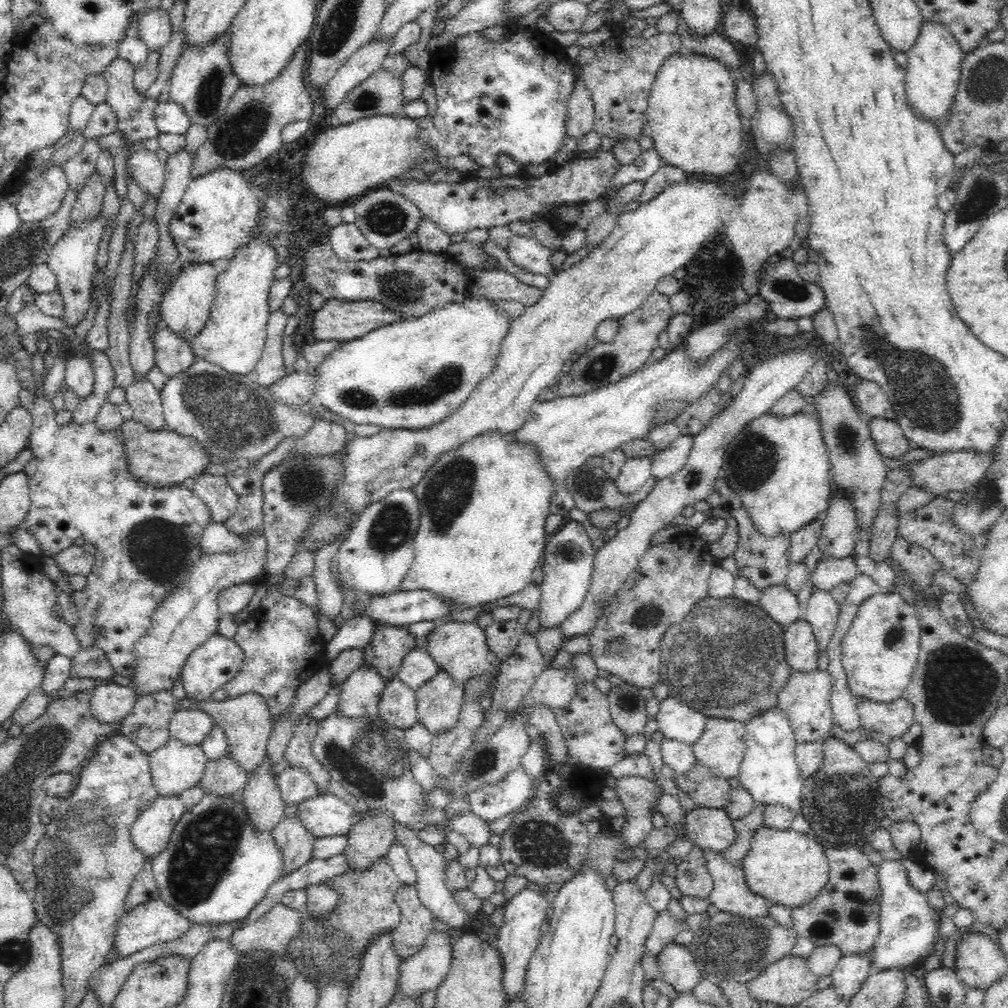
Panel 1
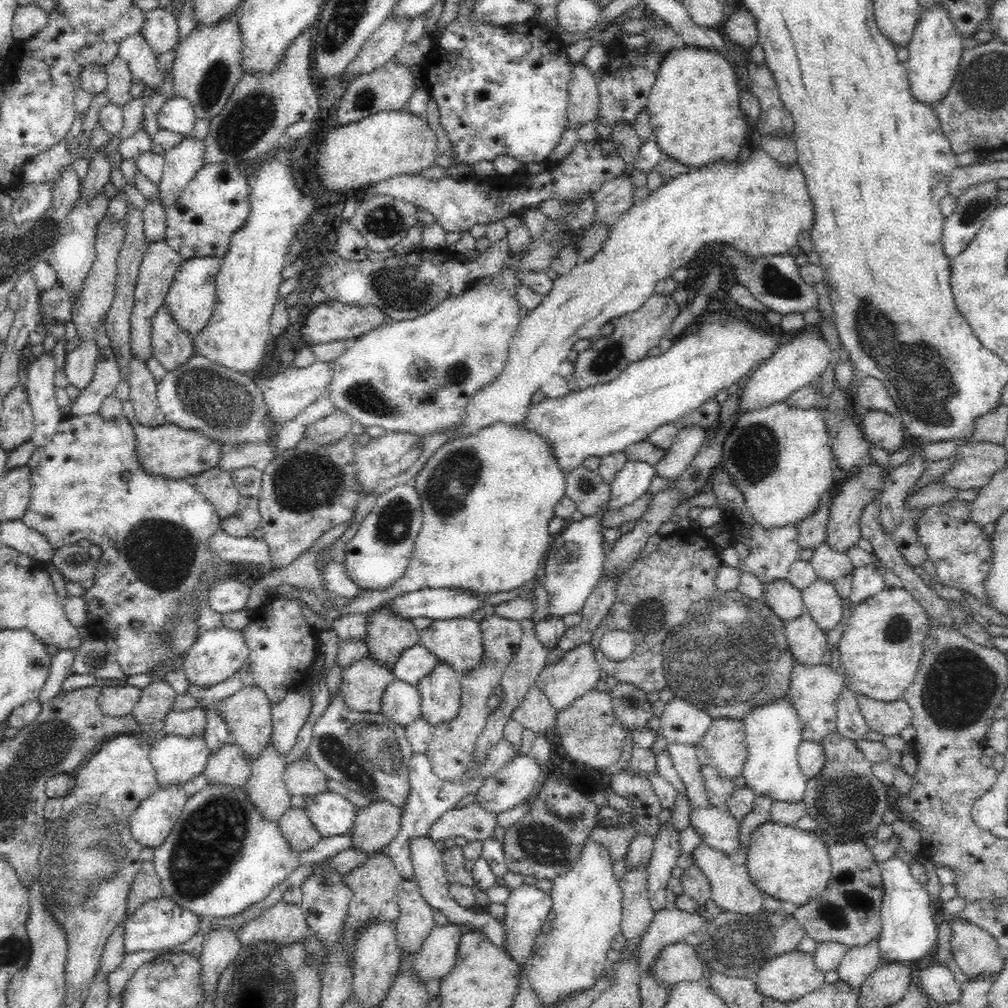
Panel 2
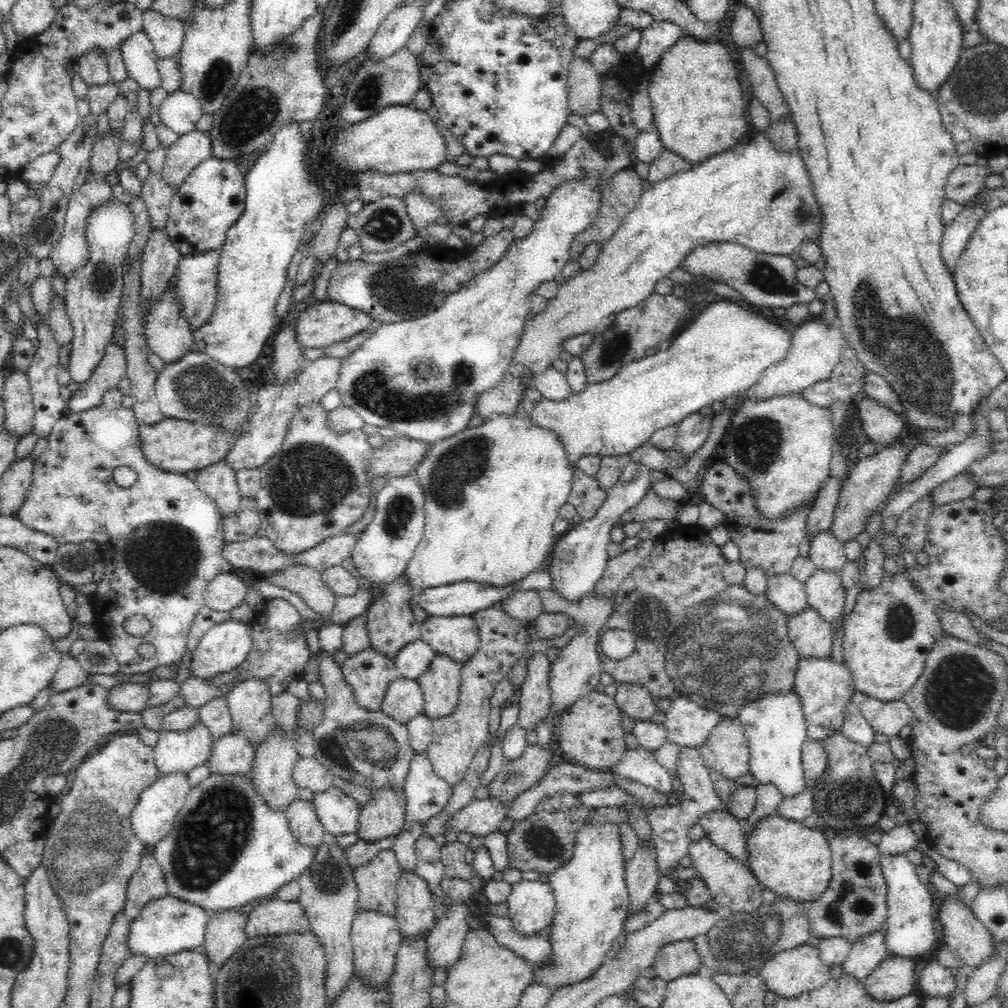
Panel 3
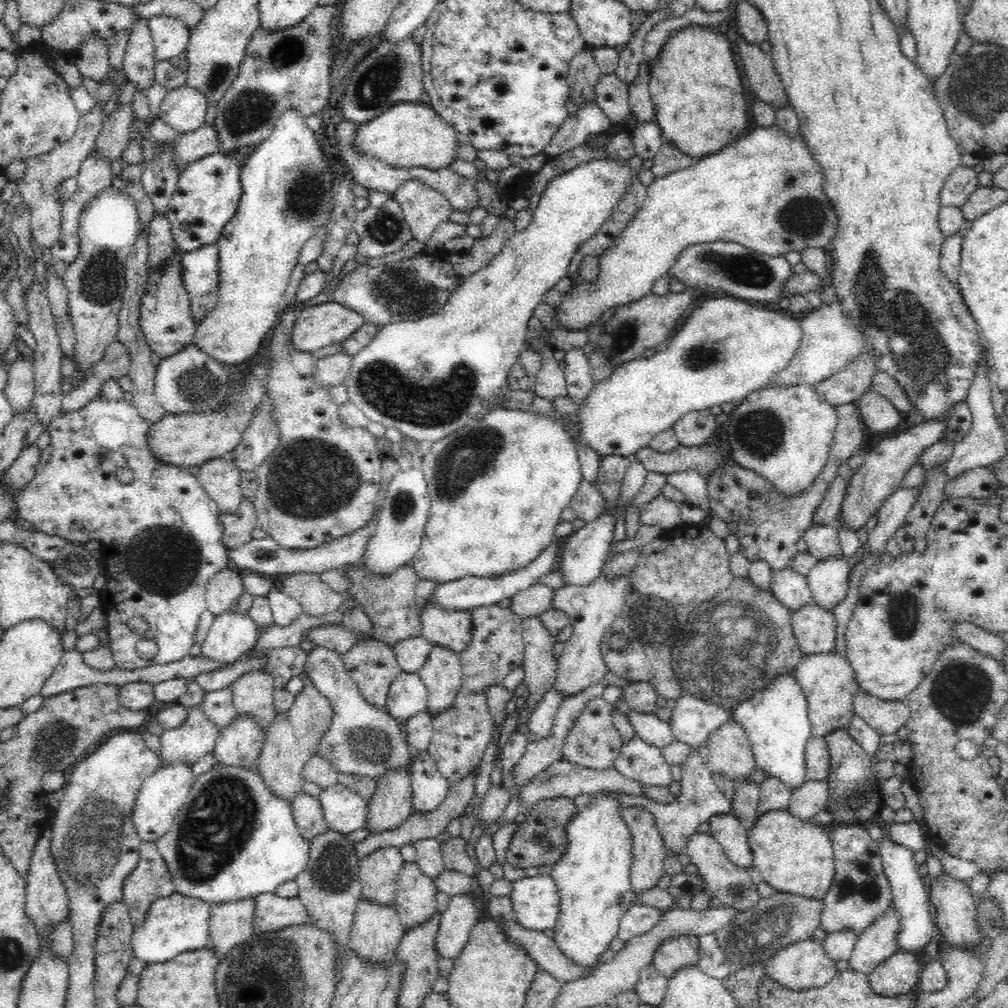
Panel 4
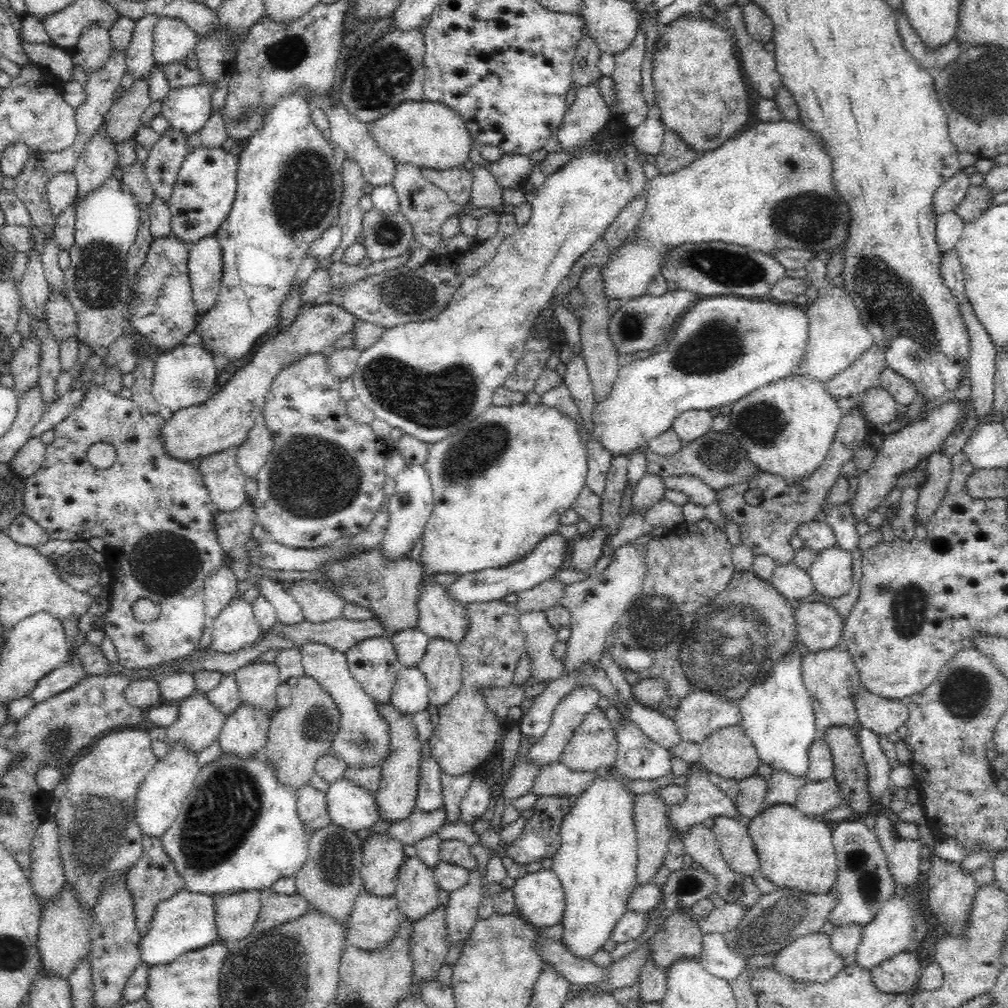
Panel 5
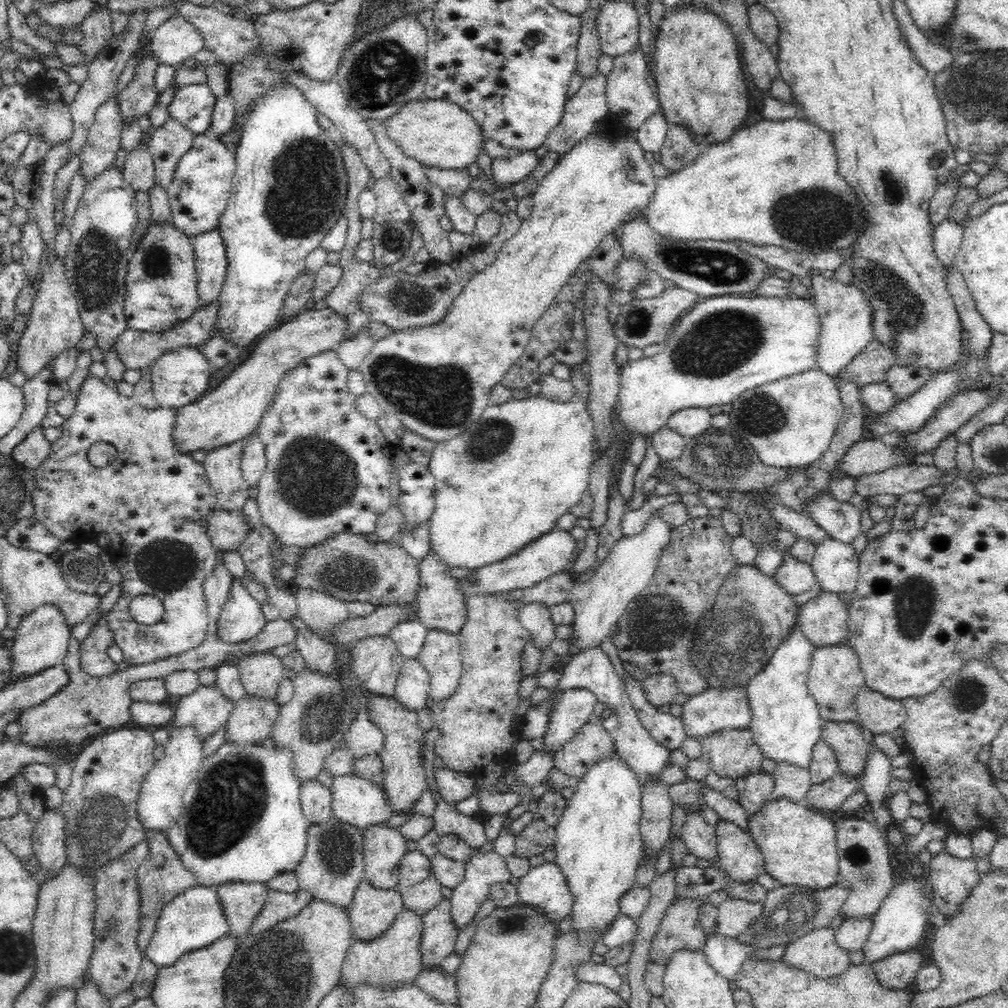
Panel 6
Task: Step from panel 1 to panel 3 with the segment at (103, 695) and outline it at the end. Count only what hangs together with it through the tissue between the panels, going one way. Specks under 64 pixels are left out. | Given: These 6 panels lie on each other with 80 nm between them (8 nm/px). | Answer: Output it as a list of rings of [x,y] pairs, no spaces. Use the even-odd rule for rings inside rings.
[[[126,681],[109,689],[109,705],[116,710],[140,713],[149,704],[150,691],[147,684]]]

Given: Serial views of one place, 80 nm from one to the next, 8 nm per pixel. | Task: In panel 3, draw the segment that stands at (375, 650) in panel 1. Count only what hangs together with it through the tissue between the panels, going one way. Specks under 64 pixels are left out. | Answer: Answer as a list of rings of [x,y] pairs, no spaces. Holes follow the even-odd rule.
[[[402,572],[398,578],[389,584],[374,585],[374,583],[370,583],[370,587],[374,591],[377,590],[378,593],[365,612],[370,644],[386,656],[394,658],[402,646],[421,638],[421,623],[416,620],[411,609],[414,591],[410,585],[410,578],[406,576],[405,572]]]

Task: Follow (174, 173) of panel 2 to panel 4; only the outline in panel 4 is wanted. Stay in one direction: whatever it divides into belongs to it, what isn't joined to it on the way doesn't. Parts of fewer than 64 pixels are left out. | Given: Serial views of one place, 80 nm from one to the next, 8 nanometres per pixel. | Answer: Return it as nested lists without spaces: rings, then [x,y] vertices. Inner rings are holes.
[[[206,122],[196,130],[178,135],[173,158],[177,162],[179,172],[182,172],[186,162],[192,162],[196,158],[214,152],[220,152],[220,139],[215,124]]]

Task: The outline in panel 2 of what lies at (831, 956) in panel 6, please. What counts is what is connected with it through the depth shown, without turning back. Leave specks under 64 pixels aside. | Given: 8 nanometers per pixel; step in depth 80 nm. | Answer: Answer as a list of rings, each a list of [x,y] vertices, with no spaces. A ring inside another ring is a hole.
[[[794,950],[766,962],[757,973],[756,989],[764,997],[795,1002],[825,986],[825,973],[814,963],[814,954]]]

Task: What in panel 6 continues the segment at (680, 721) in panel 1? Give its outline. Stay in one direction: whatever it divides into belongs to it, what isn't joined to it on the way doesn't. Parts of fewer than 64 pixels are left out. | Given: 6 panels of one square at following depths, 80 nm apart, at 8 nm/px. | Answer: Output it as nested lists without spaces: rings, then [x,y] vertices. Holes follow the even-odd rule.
[[[747,685],[708,688],[702,693],[691,696],[682,705],[681,719],[686,727],[686,735],[697,739],[704,738],[722,730],[749,730],[753,714],[749,705]]]

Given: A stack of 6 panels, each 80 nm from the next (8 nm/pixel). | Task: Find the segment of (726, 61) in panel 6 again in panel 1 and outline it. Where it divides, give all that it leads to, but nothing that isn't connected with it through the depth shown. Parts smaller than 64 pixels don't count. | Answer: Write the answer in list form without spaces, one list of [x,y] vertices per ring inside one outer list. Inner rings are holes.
[[[674,53],[662,63],[650,91],[645,116],[654,140],[653,146],[664,162],[685,170],[688,176],[718,178],[732,173],[745,148],[743,119],[736,105],[734,78],[732,70],[725,64],[705,54],[684,56]]]

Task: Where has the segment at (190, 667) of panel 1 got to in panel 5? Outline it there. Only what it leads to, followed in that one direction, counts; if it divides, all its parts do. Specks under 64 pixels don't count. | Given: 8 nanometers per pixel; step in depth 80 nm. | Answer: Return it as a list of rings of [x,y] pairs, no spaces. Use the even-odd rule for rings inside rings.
[[[233,596],[233,600],[228,602],[228,605],[222,608],[222,612],[211,620],[213,623],[213,630],[211,635],[211,647],[216,651],[224,654],[236,652],[240,648],[254,644],[261,636],[261,628],[258,619],[254,615],[252,603],[246,601],[244,596]]]

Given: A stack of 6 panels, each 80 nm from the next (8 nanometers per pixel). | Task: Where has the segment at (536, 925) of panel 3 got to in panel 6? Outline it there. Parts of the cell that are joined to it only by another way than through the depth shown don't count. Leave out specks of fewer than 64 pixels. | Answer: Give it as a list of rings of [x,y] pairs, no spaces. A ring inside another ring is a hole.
[[[547,861],[531,866],[517,884],[521,902],[543,910],[548,918],[558,922],[571,914],[574,897],[565,874],[557,862]]]

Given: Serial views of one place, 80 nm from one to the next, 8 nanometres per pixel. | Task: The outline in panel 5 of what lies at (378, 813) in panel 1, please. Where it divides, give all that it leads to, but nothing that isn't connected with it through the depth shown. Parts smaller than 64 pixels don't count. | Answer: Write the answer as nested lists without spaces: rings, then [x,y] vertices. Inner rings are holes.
[[[376,702],[376,711],[386,721],[389,729],[390,754],[380,764],[381,781],[375,792],[375,801],[380,811],[381,820],[395,823],[410,816],[412,811],[416,810],[422,742],[416,733],[416,723],[412,714],[402,714],[391,702],[386,702],[386,704]]]

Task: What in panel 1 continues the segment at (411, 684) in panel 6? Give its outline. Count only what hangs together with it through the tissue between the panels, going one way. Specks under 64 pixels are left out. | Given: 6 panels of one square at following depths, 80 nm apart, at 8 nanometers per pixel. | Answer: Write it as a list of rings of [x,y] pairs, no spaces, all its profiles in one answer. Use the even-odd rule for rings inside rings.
[[[396,676],[389,679],[379,700],[379,715],[392,727],[410,729],[419,721],[415,690]]]

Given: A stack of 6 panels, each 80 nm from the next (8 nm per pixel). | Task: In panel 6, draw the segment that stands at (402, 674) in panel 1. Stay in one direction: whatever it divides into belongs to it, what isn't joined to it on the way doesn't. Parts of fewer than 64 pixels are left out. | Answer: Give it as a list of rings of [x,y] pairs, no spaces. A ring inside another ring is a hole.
[[[414,618],[409,621],[402,621],[392,627],[389,635],[394,639],[398,650],[403,654],[403,658],[417,658],[422,650],[424,638],[426,638],[427,628]]]

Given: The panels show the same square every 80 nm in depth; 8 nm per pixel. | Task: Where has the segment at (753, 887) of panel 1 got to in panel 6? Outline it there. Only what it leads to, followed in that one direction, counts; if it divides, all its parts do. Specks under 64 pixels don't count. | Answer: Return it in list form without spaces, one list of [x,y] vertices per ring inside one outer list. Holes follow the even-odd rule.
[[[772,798],[758,812],[751,815],[748,830],[764,855],[766,872],[782,886],[800,885],[822,890],[841,882],[835,822],[819,810],[812,810],[788,798]]]

